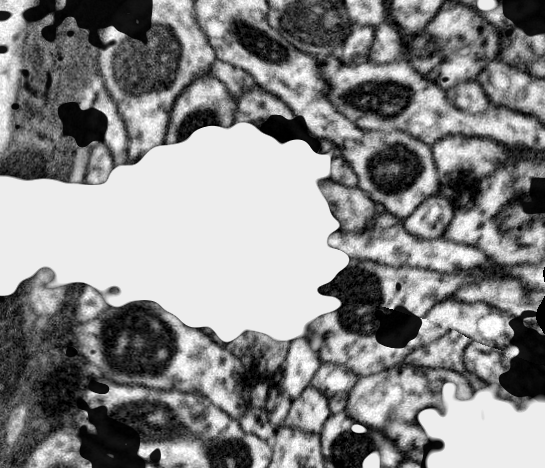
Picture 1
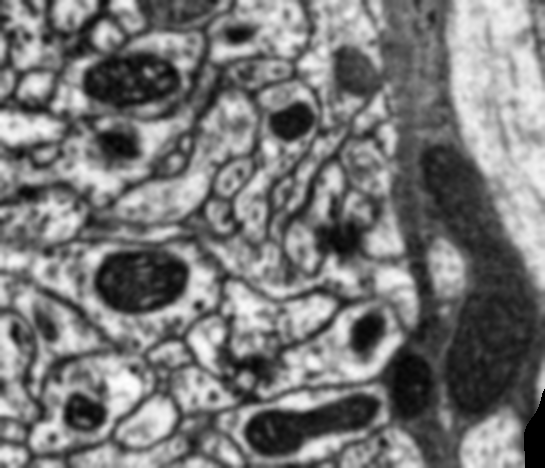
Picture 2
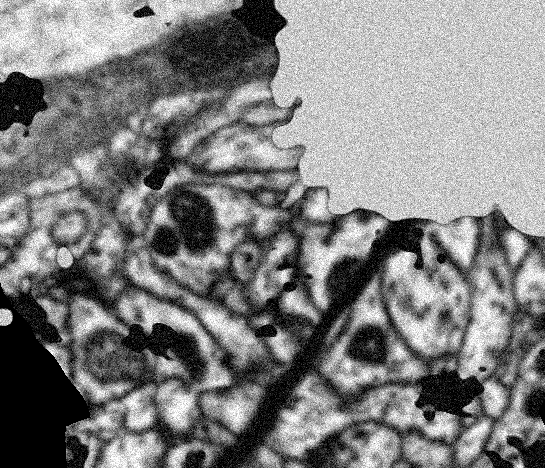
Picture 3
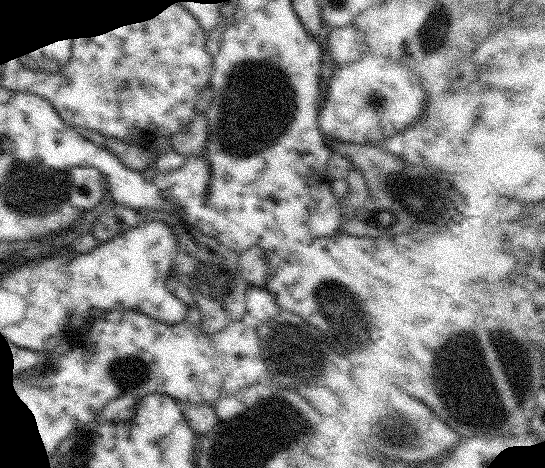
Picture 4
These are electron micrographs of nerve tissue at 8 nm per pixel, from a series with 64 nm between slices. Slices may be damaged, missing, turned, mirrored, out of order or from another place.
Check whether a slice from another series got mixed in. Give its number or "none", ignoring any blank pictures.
4

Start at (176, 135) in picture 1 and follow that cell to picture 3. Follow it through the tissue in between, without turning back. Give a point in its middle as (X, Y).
(191, 232)

